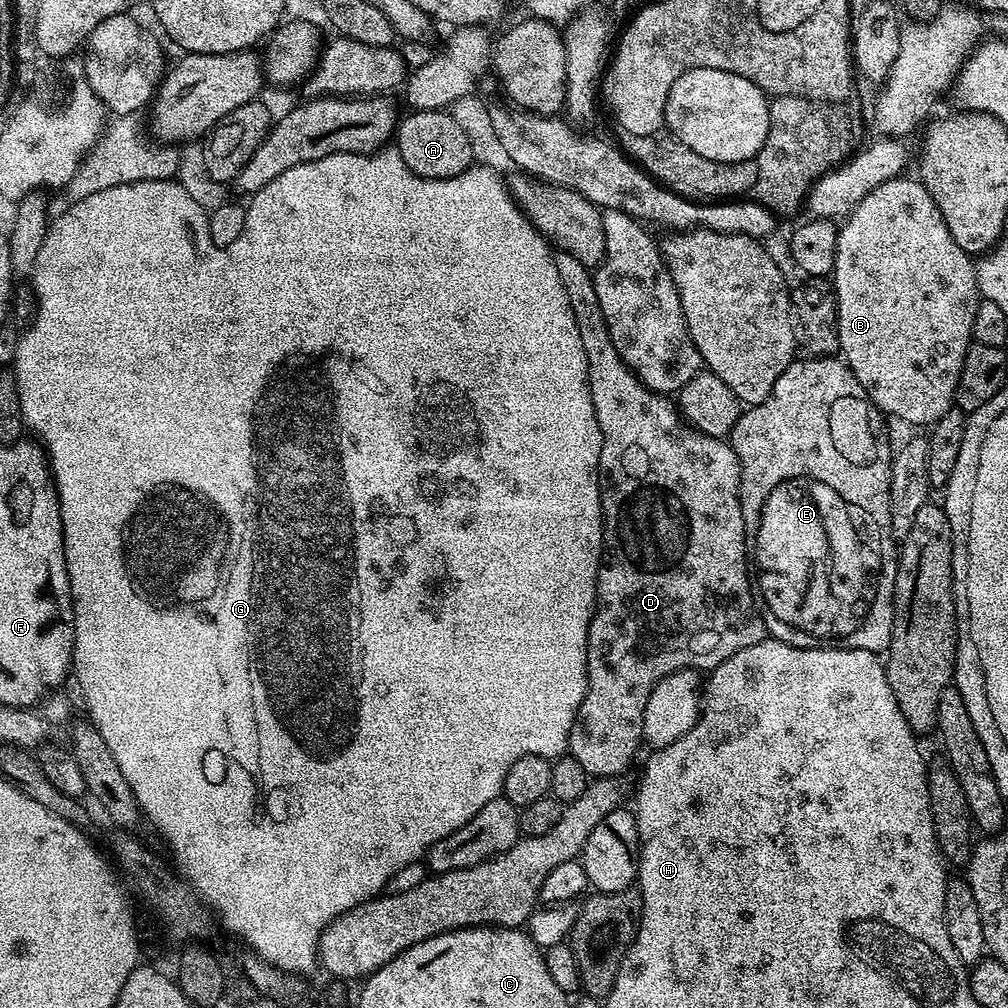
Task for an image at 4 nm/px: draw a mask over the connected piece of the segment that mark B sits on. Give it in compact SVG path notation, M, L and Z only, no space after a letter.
M897 178L882 182L866 198L859 200L852 211L843 217L838 228L838 246L834 254L834 266L830 277L830 285L835 293L836 320L837 320L837 342L839 344L839 355L854 378L862 382L869 400L881 413L889 412L908 424L924 424L931 426L946 410L953 407L956 399L956 387L962 370L962 362L966 358L968 345L973 343L972 327L974 326L974 314L978 303L978 289L976 286L976 264L973 257L958 242L954 242L954 234L946 226L946 218L942 218L942 210L934 206L934 198L930 198L928 191L924 189L919 179L904 180Z

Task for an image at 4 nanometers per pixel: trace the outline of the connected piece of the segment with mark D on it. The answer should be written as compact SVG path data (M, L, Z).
M557 251L555 253L558 266L558 278L562 281L562 290L566 290L566 298L570 298L570 310L574 310L574 322L578 322L578 335L582 338L582 350L586 350L588 363L588 385L594 402L596 427L602 434L602 446L598 449L598 503L604 513L604 550L599 553L596 569L596 606L591 609L588 621L588 692L580 701L580 708L573 715L572 729L566 738L567 751L575 760L582 762L582 770L586 770L592 778L620 778L627 770L628 763L642 747L643 715L647 699L656 683L667 675L681 671L683 668L711 670L717 668L726 658L738 654L738 650L746 650L746 646L754 646L768 636L768 627L760 617L760 609L754 606L754 584L750 579L750 561L748 543L744 533L744 519L740 509L740 463L738 454L727 439L718 436L707 436L695 428L682 422L677 405L665 393L651 392L636 373L625 364L618 354L614 342L610 338L610 330L602 318L602 310L598 306L598 296L594 294L592 285L593 273L574 254Z

